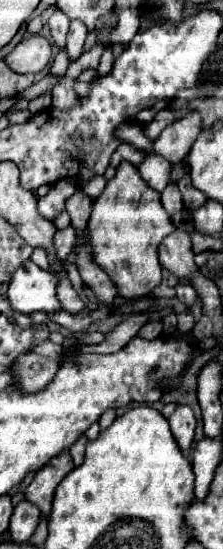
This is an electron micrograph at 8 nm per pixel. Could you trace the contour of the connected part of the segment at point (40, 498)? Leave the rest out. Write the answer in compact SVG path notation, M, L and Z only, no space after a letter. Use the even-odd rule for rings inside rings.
M67 450L57 454L55 458L51 458L41 470L37 470L33 482L27 486L27 490L25 490L27 500L33 502L45 516L49 516L55 488L73 468L75 466L73 466L71 454Z

